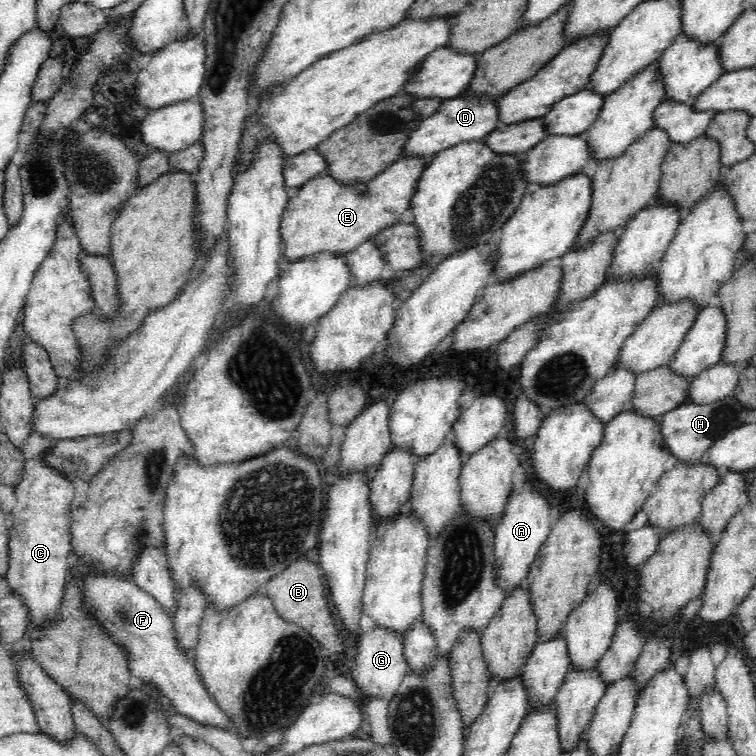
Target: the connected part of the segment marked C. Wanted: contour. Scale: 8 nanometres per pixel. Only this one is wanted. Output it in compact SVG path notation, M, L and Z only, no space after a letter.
M41 454L28 459L23 468L23 477L14 484L16 504L11 513L9 557L10 564L6 581L10 583L10 591L20 593L30 607L30 624L34 628L43 627L57 613L59 600L63 595L63 586L68 580L72 566L73 546L71 543L71 514L76 488L72 482L64 478L57 470L46 466Z

